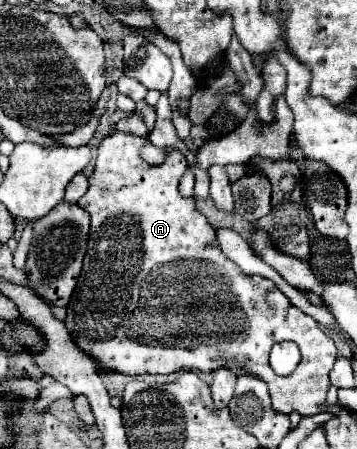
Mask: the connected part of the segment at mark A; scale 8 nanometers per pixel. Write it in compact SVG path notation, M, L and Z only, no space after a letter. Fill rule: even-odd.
M114 131L108 137L102 139L100 147L98 147L98 155L96 155L96 165L94 165L94 173L90 175L90 187L88 191L82 195L82 199L78 201L78 205L90 213L92 221L90 221L90 239L88 239L88 251L84 257L84 267L82 267L82 275L78 279L78 285L74 289L74 295L68 303L68 317L64 319L68 333L72 335L72 341L86 353L90 355L100 367L108 369L108 371L116 371L116 373L124 373L124 375L136 375L136 373L172 373L178 369L198 369L204 373L214 371L218 365L226 365L232 373L236 371L248 371L254 373L258 377L264 377L264 381L270 387L270 397L272 397L272 407L280 413L292 413L298 411L302 415L312 415L322 411L322 403L326 399L326 391L330 387L328 381L328 373L336 361L336 345L334 341L320 329L320 325L306 313L302 313L298 307L294 307L286 295L270 281L264 277L250 277L244 275L240 271L238 265L234 265L230 259L226 259L222 255L222 251L216 245L214 239L214 227L206 221L206 217L196 211L194 199L184 199L178 193L178 183L180 177L184 175L188 161L184 157L184 153L180 149L168 149L166 151L166 161L160 165L148 165L142 159L142 147L146 145L146 137L138 137L138 135L130 135L130 133L120 133ZM280 341L294 341L300 351L302 351L302 359L300 365L294 369L294 373L280 377L272 371L270 363L268 363L268 355L272 345L280 343Z

